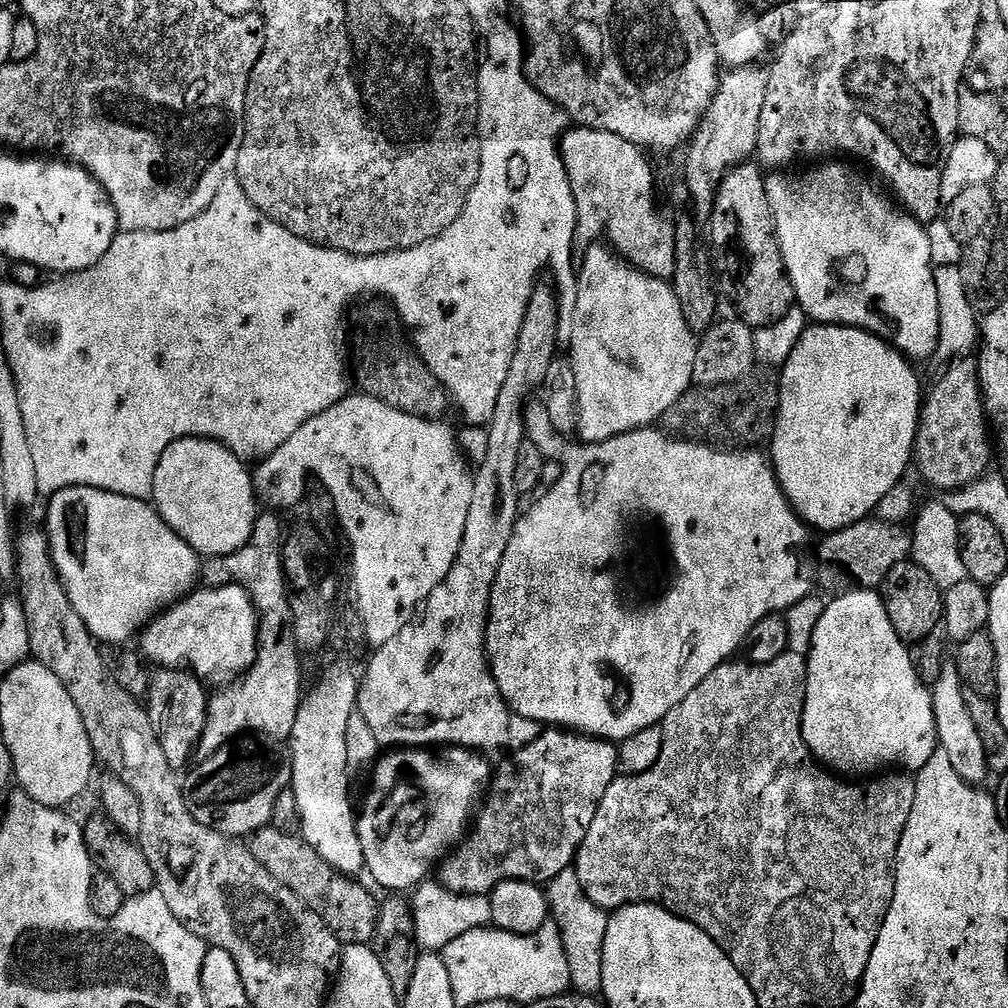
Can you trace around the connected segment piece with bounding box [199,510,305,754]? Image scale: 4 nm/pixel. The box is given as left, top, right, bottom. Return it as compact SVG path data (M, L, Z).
M261 511L246 546L234 550L234 554L207 557L202 564L202 580L207 587L236 584L246 589L256 607L260 626L256 661L242 678L221 687L217 691L220 693L209 699L208 721L199 746L199 751L204 754L245 733L287 741L294 730L294 718L298 718L302 689L305 687L304 676L300 673L302 652L294 631L293 601L288 600L290 589L284 563L286 527L276 516L279 515L275 511Z

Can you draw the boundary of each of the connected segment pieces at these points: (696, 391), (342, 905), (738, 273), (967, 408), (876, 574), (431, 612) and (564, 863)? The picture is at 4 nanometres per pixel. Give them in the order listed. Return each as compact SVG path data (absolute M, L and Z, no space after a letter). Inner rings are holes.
M753 371L751 374L744 376L743 379L736 380L731 384L714 385L712 387L693 386L689 388L686 394L682 394L682 398L678 398L678 402L674 402L674 406L670 406L670 410L666 410L662 421L663 431L677 440L690 440L693 444L707 444L708 447L717 450L756 450L761 447L759 444L767 445L771 441L772 435L776 433L776 418L780 415L780 381L775 371L760 371L764 372Z
M271 826L253 832L246 847L254 854L254 858L258 858L258 862L262 862L262 866L266 866L266 870L270 870L270 874L274 874L274 878L278 878L278 882L282 882L282 886L294 890L300 901L314 910L314 914L318 914L318 918L322 918L326 926L330 926L341 945L371 945L376 933L380 905L377 897L372 897L359 884L359 879L343 876L338 870L334 870L334 866L326 863L322 854L318 854L314 846L307 844L303 836L282 834L282 830Z
M752 162L739 164L732 169L720 183L710 217L712 248L716 251L714 272L718 277L719 291L723 295L725 292L732 299L732 304L736 307L735 315L753 329L765 328L778 322L778 318L782 318L796 304L796 291L790 282L788 272L784 269L782 250L779 242L776 241L776 221L772 218L772 207L764 185L766 176L759 170L761 171Z
M961 358L953 360L943 369L932 389L927 389L920 410L920 427L916 430L916 447L914 449L915 467L920 467L924 480L941 488L941 493L955 492L968 484L979 480L989 471L988 463L994 460L994 444L990 439L988 414L984 410L984 395L980 389L980 366L975 359Z
M869 518L859 520L857 524L851 524L848 528L843 528L841 532L834 532L823 537L820 544L820 556L828 564L836 564L836 572L840 576L845 576L848 580L853 580L856 584L861 584L864 588L872 588L883 585L886 574L894 570L894 566L899 560L909 559L912 551L912 538L907 531L899 524L891 524L879 518Z
M537 283L536 289L532 291L532 297L526 306L526 318L522 318L518 346L510 362L510 374L506 374L506 382L502 382L498 406L494 406L494 418L486 426L488 445L483 445L482 455L474 468L470 515L466 517L466 534L462 534L458 558L454 558L450 574L446 574L446 578L434 586L412 620L406 622L406 626L402 626L402 630L398 630L390 642L371 653L364 676L362 672L358 715L366 718L374 738L378 738L385 749L403 746L428 750L433 746L455 746L489 754L488 752L500 752L508 748L510 718L513 713L502 698L498 682L488 664L488 603L492 597L498 566L502 566L502 554L506 554L506 546L510 546L514 526L522 512L521 497L514 482L514 470L518 470L518 450L526 443L524 409L530 403L528 395L532 388L539 389L543 385L546 373L550 371L550 362L558 359L556 348L561 347L558 338L560 301L555 287L551 283L544 283Z
M555 726L549 727L534 742L530 742L530 746L515 749L511 755L497 772L495 769L483 801L484 809L482 804L474 827L439 865L438 883L454 894L489 897L502 882L511 880L546 886L558 878L558 874L573 867L586 838L586 830L590 830L590 822L594 822L594 814L598 814L598 806L606 790L610 790L616 780L620 766L620 754L613 741L598 740L594 736L561 730Z

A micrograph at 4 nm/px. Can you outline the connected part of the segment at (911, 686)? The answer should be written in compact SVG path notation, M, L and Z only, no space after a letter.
M828 606L814 630L812 648L806 659L808 662L808 683L804 699L804 713L800 716L800 729L804 735L806 746L825 769L836 774L843 774L848 778L868 778L881 770L919 770L922 766L926 766L926 762L930 762L930 758L938 750L932 694L929 685L924 684L918 678L918 674L914 670L909 645L900 640L894 626L890 626L890 614L886 614L883 606L876 606L876 608L834 608L834 606Z

